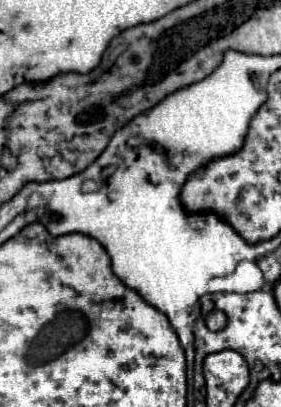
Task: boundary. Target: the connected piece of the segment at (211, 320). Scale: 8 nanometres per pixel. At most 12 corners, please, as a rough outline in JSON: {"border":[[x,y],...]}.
{"border":[[221,310],[207,314],[205,322],[211,330],[223,330],[227,316]]}

